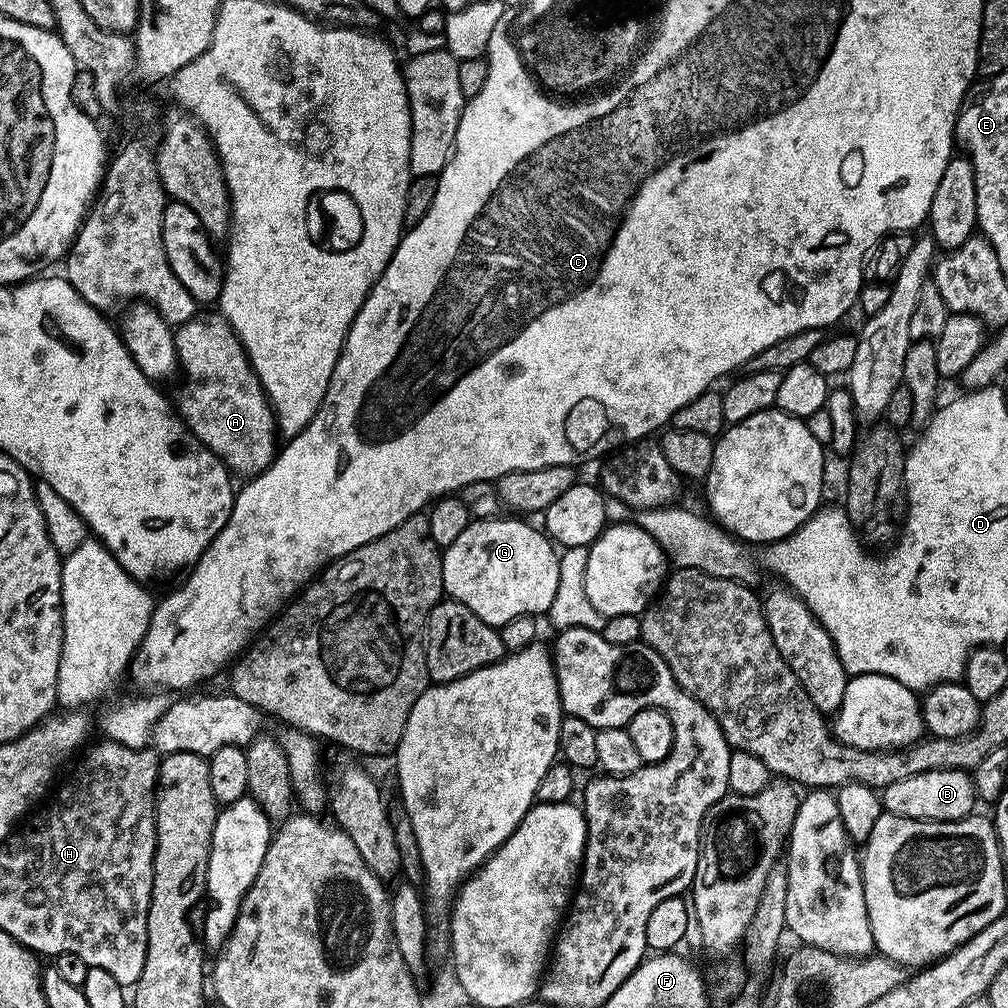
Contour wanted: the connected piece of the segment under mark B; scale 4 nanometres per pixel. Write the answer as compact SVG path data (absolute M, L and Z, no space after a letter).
M962 768L910 774L910 778L898 778L898 782L890 782L890 786L882 790L884 812L915 820L962 820L973 815L975 804L978 804L976 783Z

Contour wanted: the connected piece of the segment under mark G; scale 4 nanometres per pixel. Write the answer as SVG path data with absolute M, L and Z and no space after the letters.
M524 518L504 519L472 520L466 526L466 530L462 530L462 534L458 534L456 541L442 552L444 557L442 578L445 593L451 599L462 602L462 606L474 610L474 614L478 614L478 618L482 618L482 622L486 622L497 630L503 628L506 622L519 616L536 616L547 613L550 602L554 602L554 594L558 594L562 567L561 557L558 555L553 541L539 527L531 528L524 521L527 519Z

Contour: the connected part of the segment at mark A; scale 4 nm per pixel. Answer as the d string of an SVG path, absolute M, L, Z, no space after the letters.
M197 314L185 324L179 325L174 335L178 368L182 376L184 372L184 385L180 388L180 404L178 400L178 411L184 425L219 458L225 468L233 473L241 472L244 478L251 478L257 476L259 472L266 471L275 460L278 451L276 415L268 395L254 374L244 347L236 337L236 332L219 314L213 316Z

